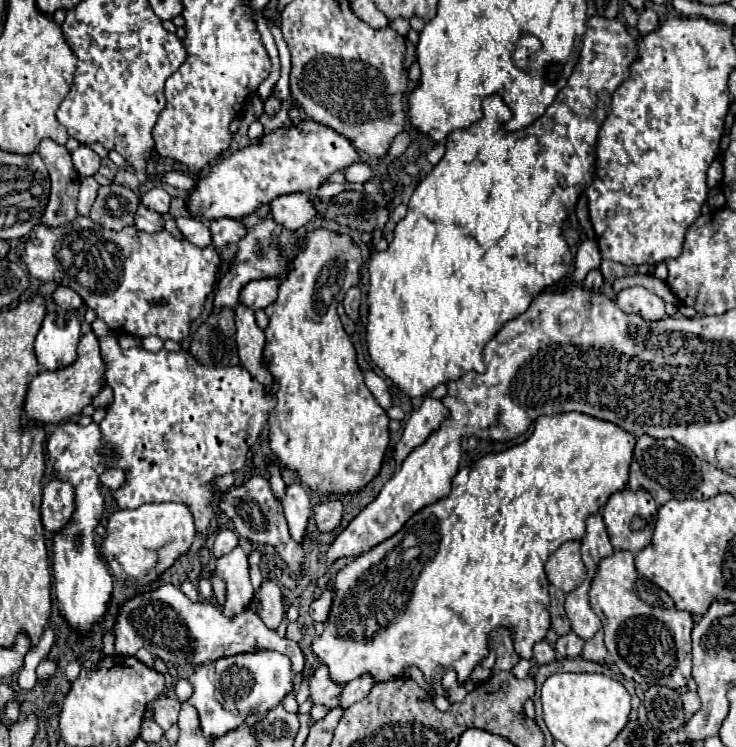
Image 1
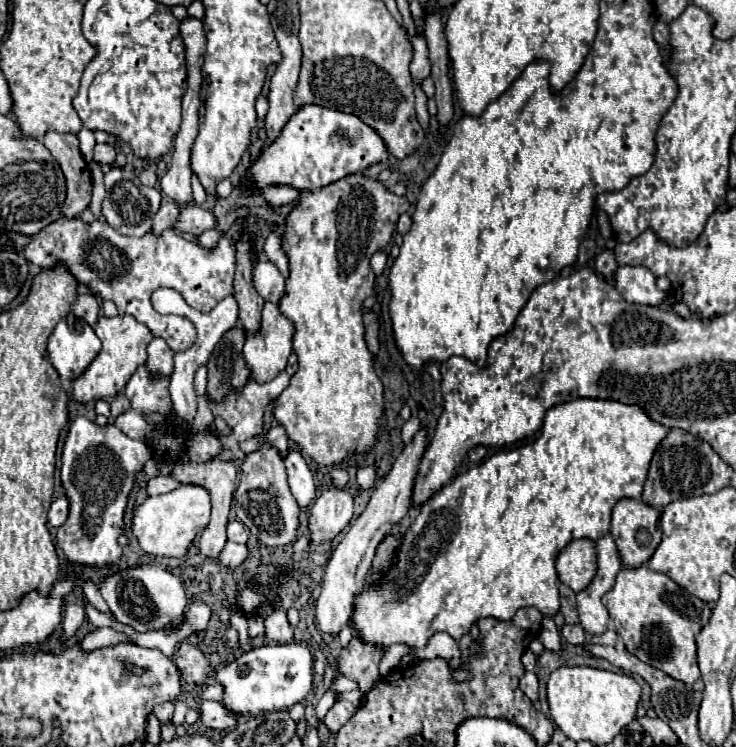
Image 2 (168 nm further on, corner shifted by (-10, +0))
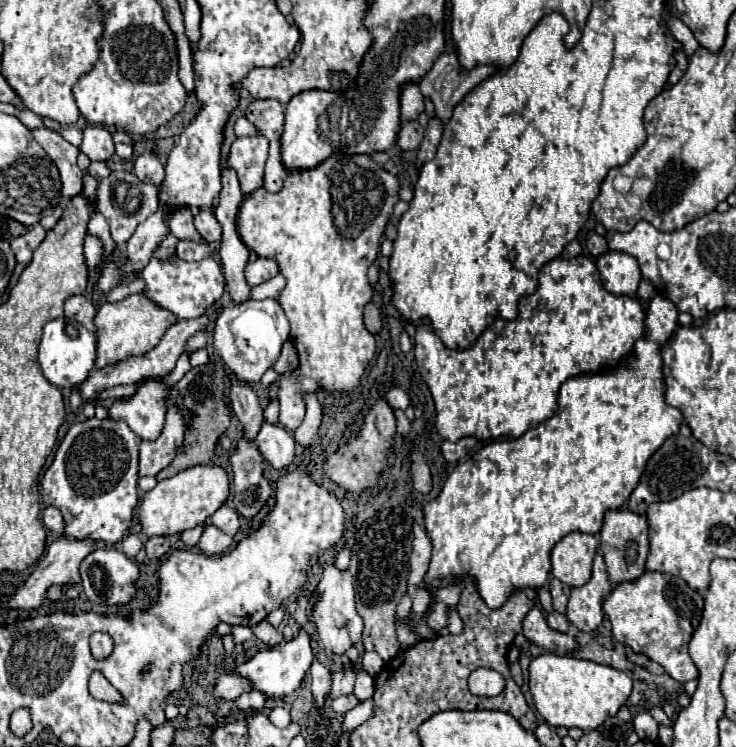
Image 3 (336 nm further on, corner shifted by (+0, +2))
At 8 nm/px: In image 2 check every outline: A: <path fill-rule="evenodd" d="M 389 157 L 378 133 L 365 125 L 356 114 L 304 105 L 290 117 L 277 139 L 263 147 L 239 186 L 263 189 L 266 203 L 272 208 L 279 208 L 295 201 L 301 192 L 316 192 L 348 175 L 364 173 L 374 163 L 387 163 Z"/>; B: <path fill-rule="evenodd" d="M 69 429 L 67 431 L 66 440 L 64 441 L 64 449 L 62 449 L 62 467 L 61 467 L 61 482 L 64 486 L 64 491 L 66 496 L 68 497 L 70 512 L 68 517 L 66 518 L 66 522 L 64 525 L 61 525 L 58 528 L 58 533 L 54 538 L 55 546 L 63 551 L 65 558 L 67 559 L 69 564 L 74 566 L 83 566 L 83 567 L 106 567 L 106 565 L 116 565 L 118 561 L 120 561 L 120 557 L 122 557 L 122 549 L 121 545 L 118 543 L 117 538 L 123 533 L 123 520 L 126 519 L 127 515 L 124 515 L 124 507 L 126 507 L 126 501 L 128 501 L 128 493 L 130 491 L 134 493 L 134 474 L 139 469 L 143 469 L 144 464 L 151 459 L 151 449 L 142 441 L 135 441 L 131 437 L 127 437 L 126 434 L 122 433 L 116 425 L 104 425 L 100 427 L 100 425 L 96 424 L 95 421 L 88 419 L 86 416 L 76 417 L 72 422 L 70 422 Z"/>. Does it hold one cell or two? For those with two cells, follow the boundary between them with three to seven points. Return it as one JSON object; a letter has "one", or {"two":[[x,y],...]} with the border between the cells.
{"A":{"two":[[264,190],[273,184],[285,184],[293,186],[300,192]]},"B":"one"}

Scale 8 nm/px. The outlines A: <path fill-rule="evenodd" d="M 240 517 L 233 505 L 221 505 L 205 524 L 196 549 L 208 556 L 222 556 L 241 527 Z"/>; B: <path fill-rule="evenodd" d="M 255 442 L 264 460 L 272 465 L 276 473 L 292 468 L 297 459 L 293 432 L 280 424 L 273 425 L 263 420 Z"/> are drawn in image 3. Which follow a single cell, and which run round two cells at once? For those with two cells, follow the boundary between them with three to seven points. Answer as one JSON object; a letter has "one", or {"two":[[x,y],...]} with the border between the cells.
{"A":{"two":[[209,521],[220,529],[231,538]]},"B":"one"}

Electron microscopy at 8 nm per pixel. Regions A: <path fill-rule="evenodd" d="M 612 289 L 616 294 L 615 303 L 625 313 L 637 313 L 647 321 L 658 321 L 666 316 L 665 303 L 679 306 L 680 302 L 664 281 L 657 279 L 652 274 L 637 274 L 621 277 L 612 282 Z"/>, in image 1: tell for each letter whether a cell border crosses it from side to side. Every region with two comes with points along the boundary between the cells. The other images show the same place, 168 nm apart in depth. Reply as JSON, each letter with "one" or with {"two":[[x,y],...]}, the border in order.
{"A":{"two":[[617,292],[627,286],[640,285],[657,294],[665,302]]}}

